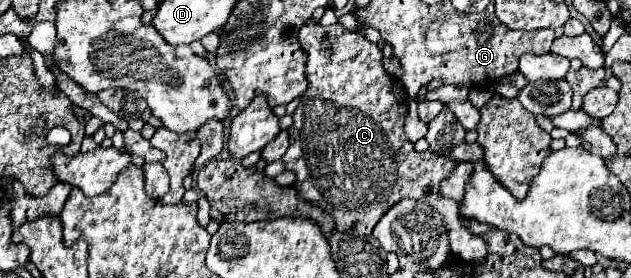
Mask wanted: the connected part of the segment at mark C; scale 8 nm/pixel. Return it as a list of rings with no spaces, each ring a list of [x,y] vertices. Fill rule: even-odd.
[[[308,19],[300,27],[298,41],[300,45],[304,45],[304,51],[308,55],[306,79],[310,83],[310,89],[300,95],[300,105],[292,115],[294,123],[288,129],[290,147],[282,157],[284,169],[296,175],[296,193],[304,201],[316,203],[318,207],[324,207],[324,211],[332,213],[334,223],[340,231],[354,229],[360,235],[370,235],[380,217],[400,199],[424,201],[434,207],[444,219],[444,227],[448,227],[450,249],[454,251],[454,255],[460,255],[460,259],[466,261],[480,261],[482,257],[486,257],[486,243],[462,225],[462,221],[458,219],[456,203],[444,199],[438,193],[440,181],[448,177],[456,161],[452,161],[450,157],[440,157],[432,151],[418,153],[406,139],[404,117],[408,113],[408,95],[404,87],[400,89],[400,83],[384,71],[380,47],[366,41],[360,33],[342,27],[340,23],[322,27],[314,19]]]

